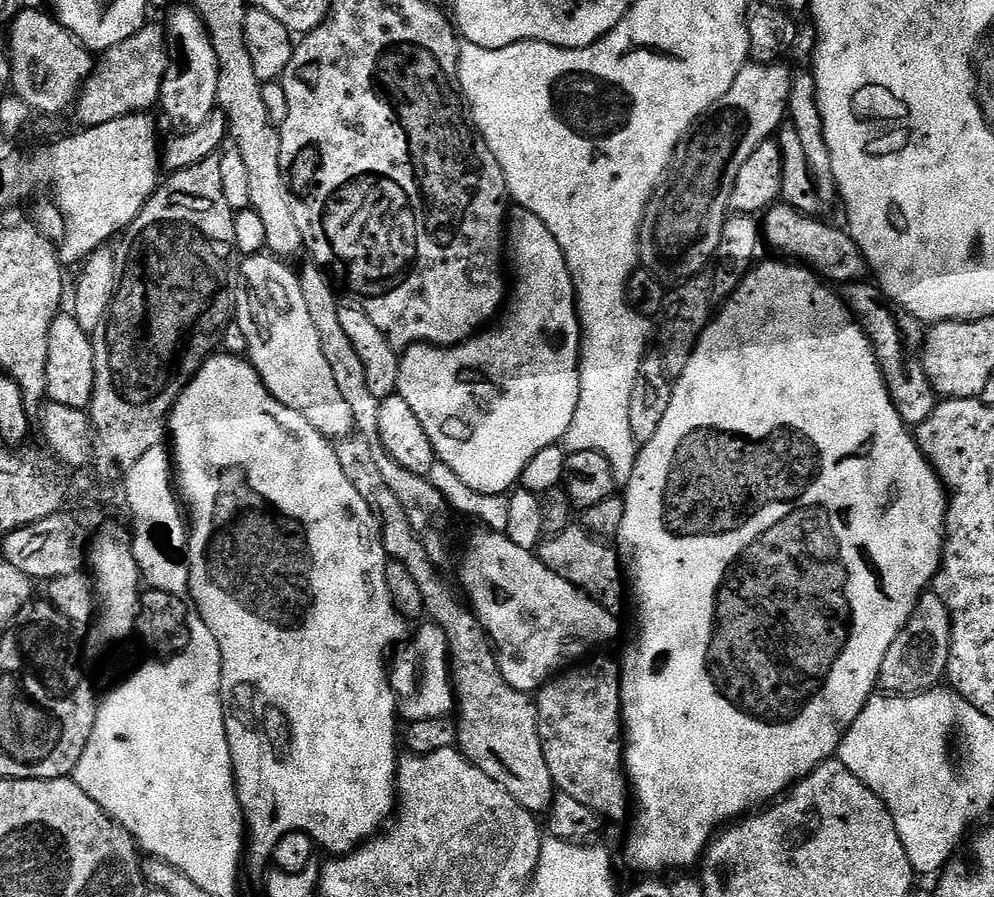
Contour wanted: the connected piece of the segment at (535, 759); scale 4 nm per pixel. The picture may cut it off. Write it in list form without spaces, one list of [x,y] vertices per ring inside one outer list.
[[[351,434],[339,441],[335,450],[338,462],[342,465],[342,474],[346,474],[350,486],[362,494],[362,502],[370,506],[378,521],[384,553],[389,561],[406,566],[410,578],[414,578],[418,584],[427,619],[441,628],[444,637],[448,639],[454,681],[455,747],[474,767],[482,770],[486,778],[502,786],[502,790],[506,790],[506,794],[510,794],[510,798],[514,798],[514,802],[521,804],[527,812],[547,813],[552,804],[554,785],[540,741],[535,699],[506,682],[487,637],[468,619],[465,605],[460,605],[436,577],[437,569],[428,559],[419,537],[410,526],[402,504],[398,498],[394,498],[383,481],[367,442],[359,434]]]

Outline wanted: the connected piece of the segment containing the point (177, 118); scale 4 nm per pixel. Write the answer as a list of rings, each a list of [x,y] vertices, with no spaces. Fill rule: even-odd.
[[[191,6],[173,7],[167,16],[166,49],[171,70],[166,72],[161,82],[158,104],[177,124],[177,129],[191,130],[202,126],[202,122],[206,122],[206,118],[217,111],[218,58],[212,49],[208,31]]]

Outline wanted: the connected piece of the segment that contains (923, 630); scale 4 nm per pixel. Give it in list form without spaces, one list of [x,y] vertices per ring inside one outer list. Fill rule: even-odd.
[[[928,590],[916,601],[906,626],[894,638],[894,646],[886,650],[878,688],[894,696],[916,696],[937,687],[945,679],[952,645],[952,619],[936,593]]]

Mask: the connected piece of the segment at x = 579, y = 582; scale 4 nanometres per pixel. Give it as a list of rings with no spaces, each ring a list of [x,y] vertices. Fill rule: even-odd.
[[[570,526],[562,534],[547,537],[539,545],[538,557],[554,574],[560,575],[588,597],[596,600],[604,609],[615,609],[615,604],[626,592],[626,580],[622,575],[621,557],[615,547],[597,540],[579,526]]]

